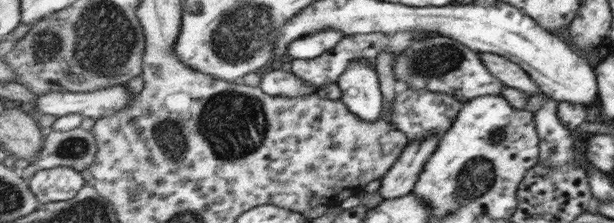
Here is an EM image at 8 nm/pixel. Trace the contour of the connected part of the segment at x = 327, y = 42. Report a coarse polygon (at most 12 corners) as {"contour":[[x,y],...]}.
{"contour":[[335,28],[299,36],[287,59],[315,59],[345,37]]}

